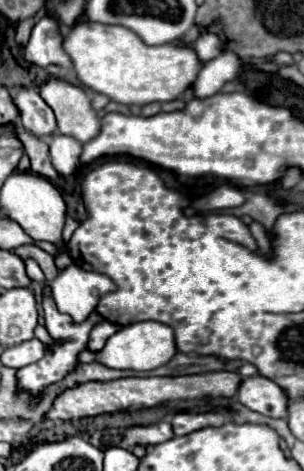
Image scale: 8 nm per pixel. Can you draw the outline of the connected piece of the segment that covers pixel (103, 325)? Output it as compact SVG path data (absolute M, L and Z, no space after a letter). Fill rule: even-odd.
M102 320L98 324L94 324L92 332L90 332L90 344L88 344L88 350L100 350L100 346L104 346L104 342L118 330L116 324L108 322L108 320Z

